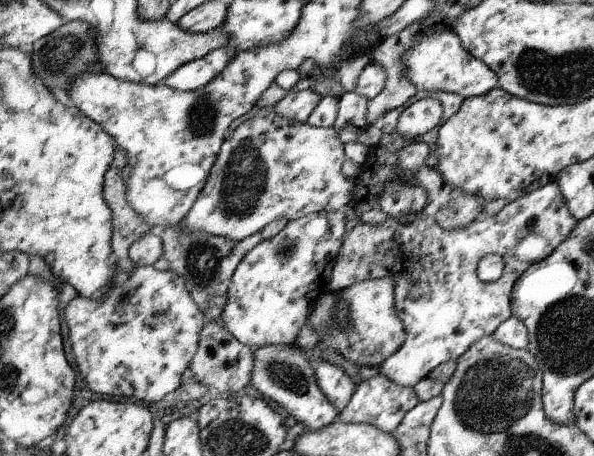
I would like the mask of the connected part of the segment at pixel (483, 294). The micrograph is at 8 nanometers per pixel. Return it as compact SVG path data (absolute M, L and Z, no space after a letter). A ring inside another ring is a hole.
M556 180L549 181L546 186L527 194L525 197L509 202L497 214L492 216L481 215L480 218L474 219L472 222L469 222L466 226L460 227L459 229L445 229L442 225L439 225L439 222L434 217L424 217L422 214L417 214L416 216L402 221L387 217L382 224L377 225L359 222L352 230L348 230L348 233L345 235L341 250L337 254L336 264L333 266L328 289L339 291L350 285L383 278L389 278L393 283L396 283L396 309L401 317L401 321L405 325L407 337L405 338L405 344L402 345L392 357L384 362L380 372L382 372L386 378L398 383L400 386L416 386L418 382L428 376L433 368L449 360L456 361L458 357L468 352L469 346L472 346L476 341L480 341L481 338L486 335L492 335L505 321L508 321L509 318L513 316L512 292L516 286L516 282L520 280L526 270L529 270L531 266L537 264L537 262L544 261L546 257L549 257L554 252L554 249L556 249L558 245L562 245L566 242L566 240L570 238L570 234L572 234L573 230L576 228L577 222L578 220L569 210L569 205L565 201L564 194ZM488 253L498 253L503 257L503 261L505 262L504 273L502 273L502 276L498 278L497 281L491 283L480 281L476 275L477 262L482 256L486 256Z

